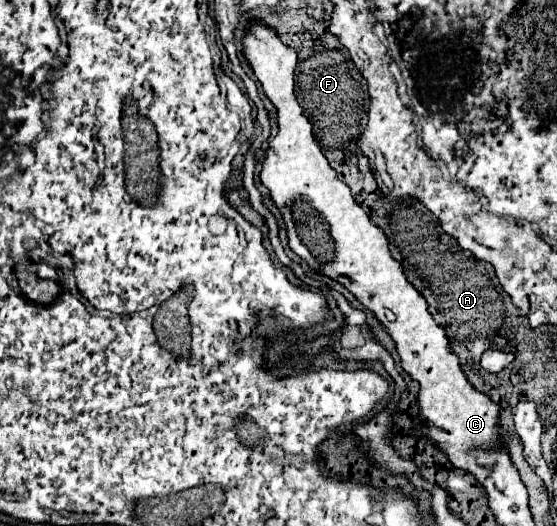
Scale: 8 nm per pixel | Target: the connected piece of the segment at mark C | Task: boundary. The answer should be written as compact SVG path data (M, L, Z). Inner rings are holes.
M251 20L249 30L257 32L257 36L243 38L243 54L261 82L265 96L277 108L279 124L277 136L265 150L259 178L271 194L271 202L281 210L289 248L305 260L313 272L329 274L375 314L395 342L401 368L419 382L417 402L429 424L429 440L447 454L455 468L475 476L487 492L489 506L513 506L513 510L517 510L517 498L527 494L527 490L517 490L517 486L525 486L517 468L503 448L493 446L499 436L499 406L469 384L459 368L459 358L449 352L449 340L443 328L437 326L429 314L425 298L407 282L401 264L391 258L385 234L371 224L365 210L353 200L349 186L337 178L315 142L311 122L303 116L293 92L297 52L283 44L277 32L263 22ZM321 242L333 242L331 258L321 256Z

